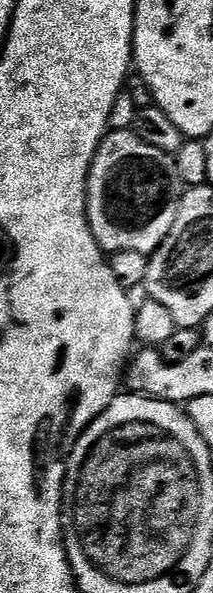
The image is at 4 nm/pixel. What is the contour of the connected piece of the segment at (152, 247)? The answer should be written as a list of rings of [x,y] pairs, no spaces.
[[[111,129],[94,153],[94,163],[90,166],[90,176],[86,180],[86,219],[94,233],[94,239],[107,255],[120,252],[140,252],[147,256],[164,244],[176,216],[184,193],[184,183],[175,155],[165,154],[160,148],[152,148],[133,129]]]

